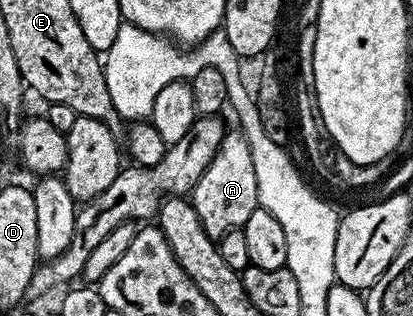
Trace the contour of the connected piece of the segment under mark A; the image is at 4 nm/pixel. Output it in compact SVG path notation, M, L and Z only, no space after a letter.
M227 132L212 163L208 163L208 171L204 171L204 175L200 175L200 183L196 183L192 204L204 231L213 239L228 235L228 231L233 229L241 229L244 223L248 223L248 215L259 209L255 168L242 132Z

